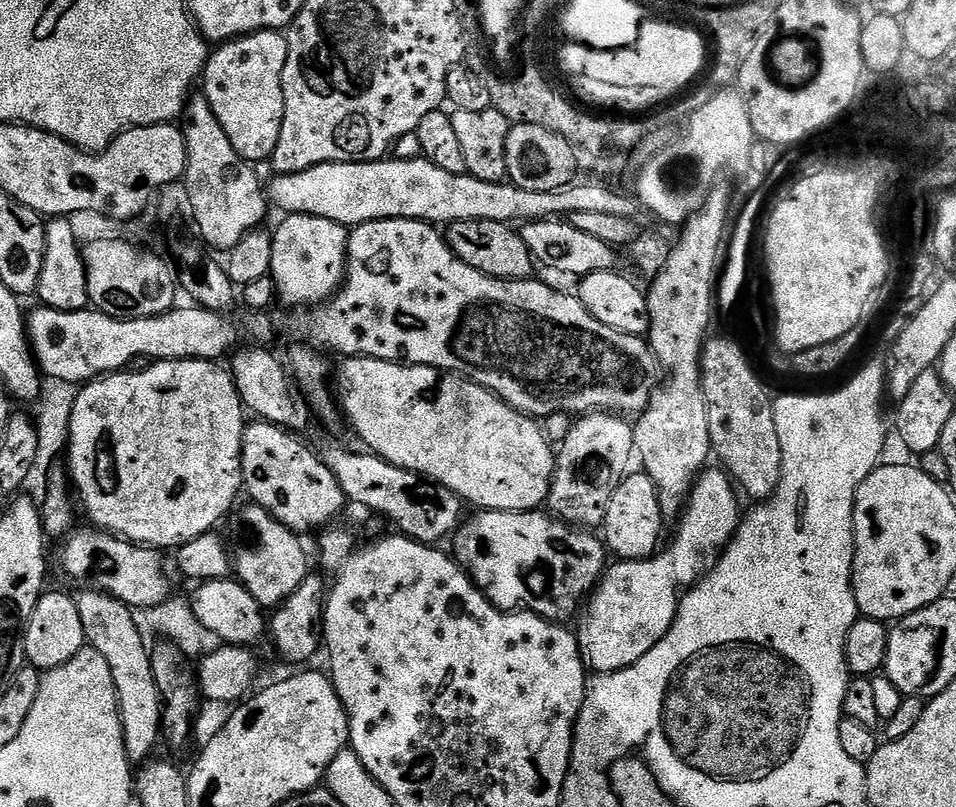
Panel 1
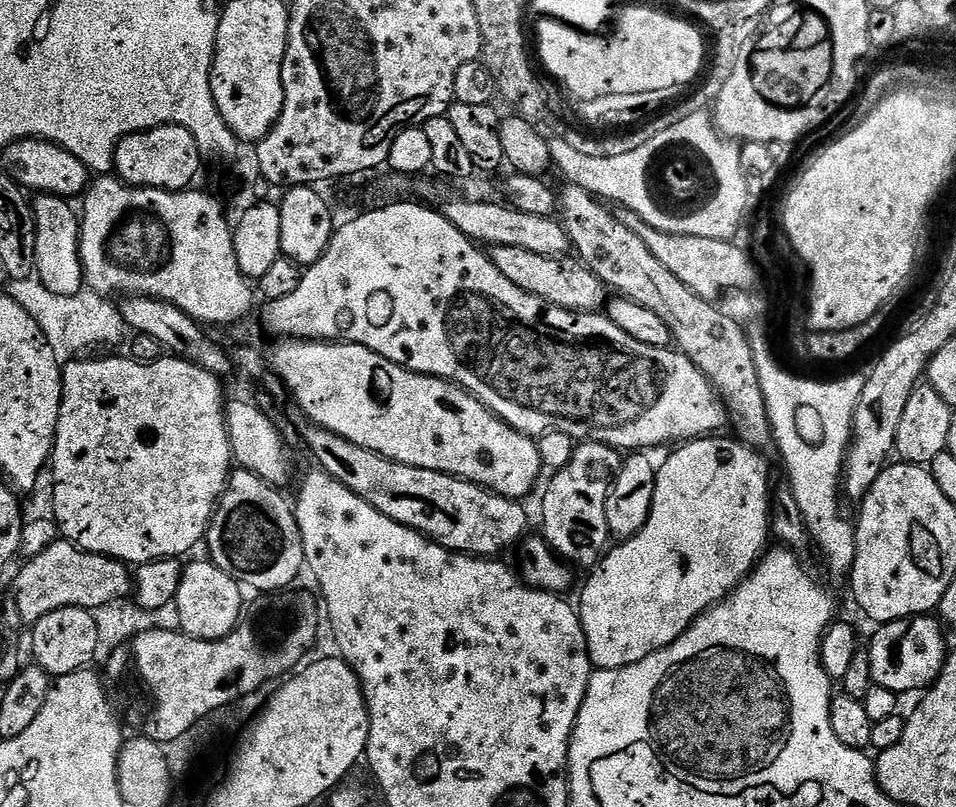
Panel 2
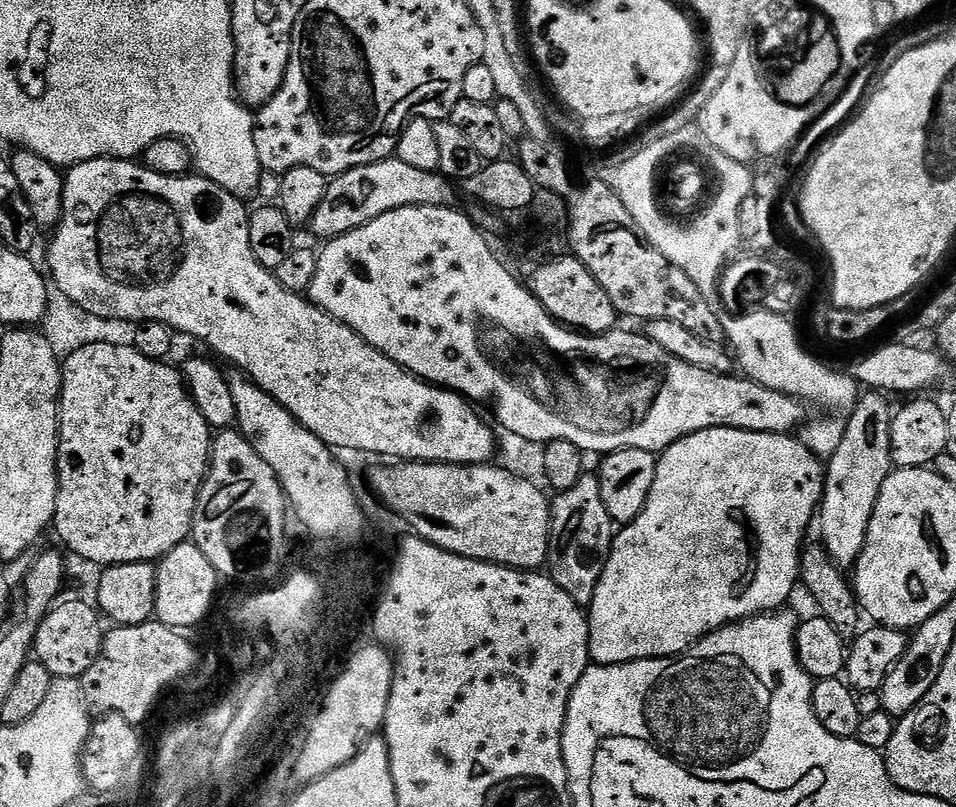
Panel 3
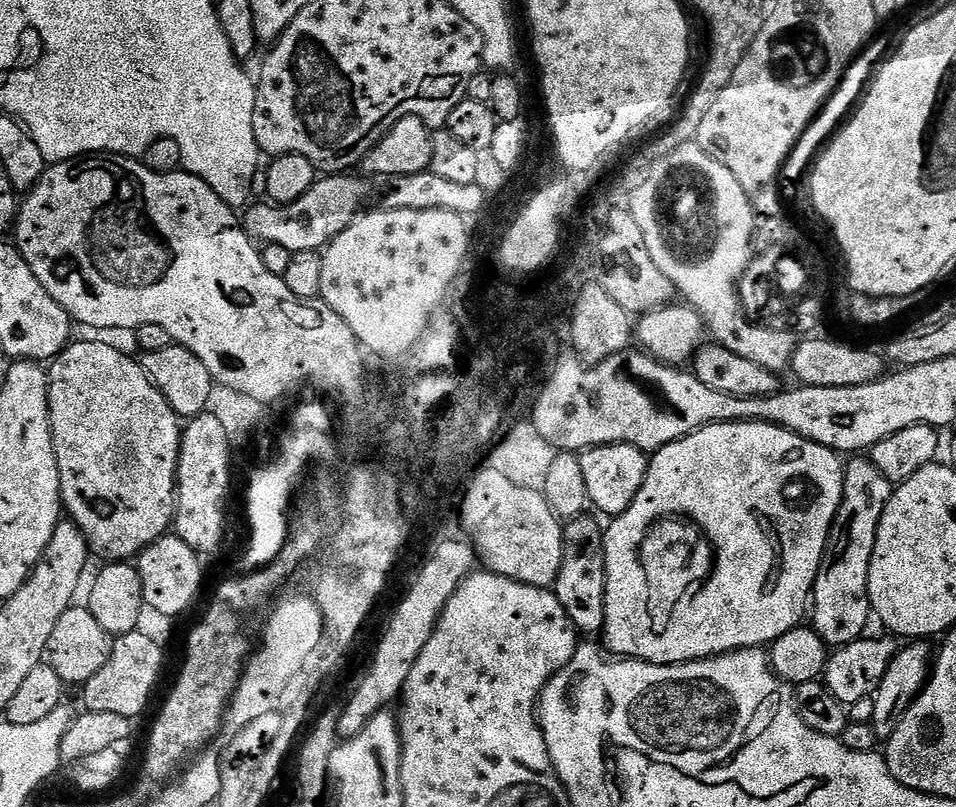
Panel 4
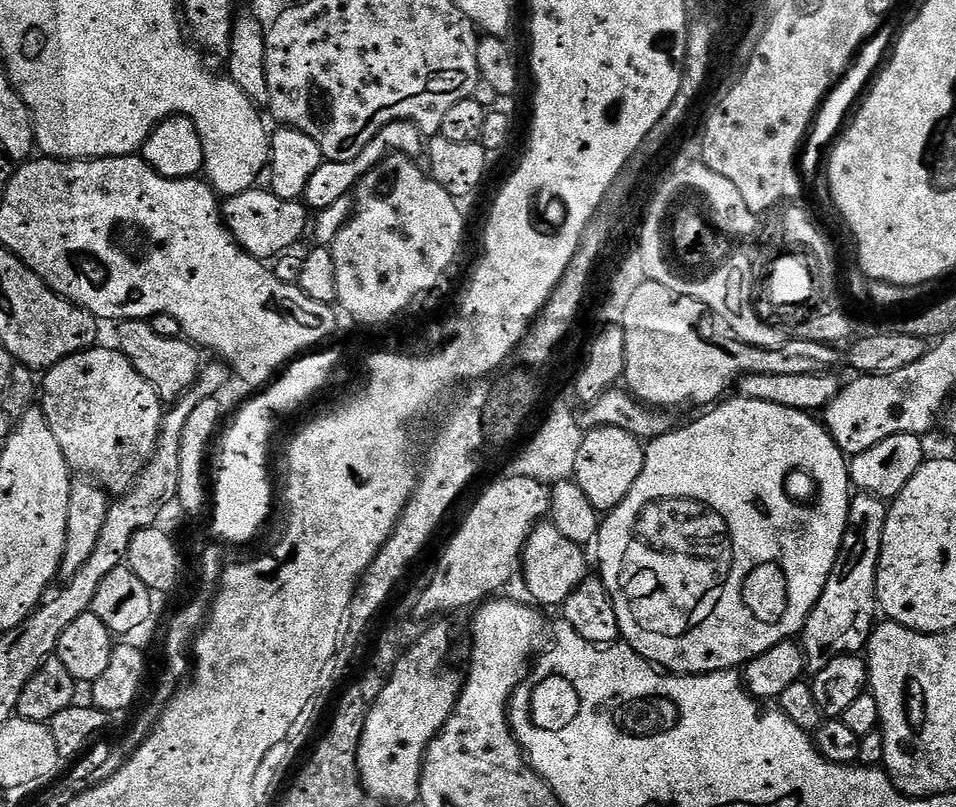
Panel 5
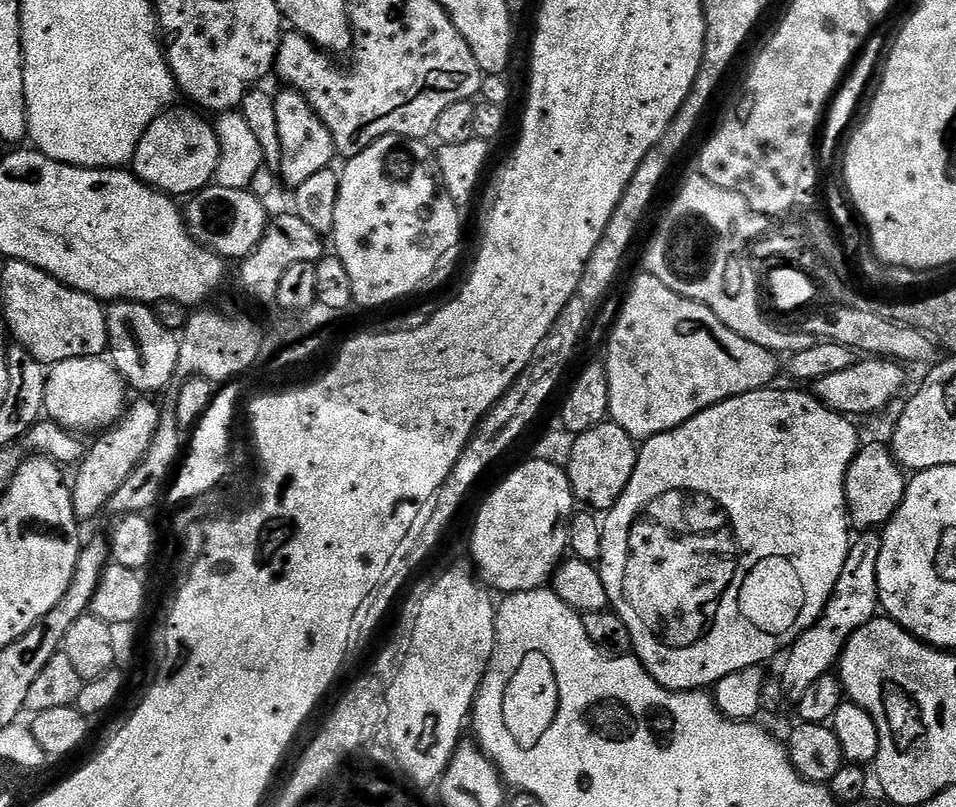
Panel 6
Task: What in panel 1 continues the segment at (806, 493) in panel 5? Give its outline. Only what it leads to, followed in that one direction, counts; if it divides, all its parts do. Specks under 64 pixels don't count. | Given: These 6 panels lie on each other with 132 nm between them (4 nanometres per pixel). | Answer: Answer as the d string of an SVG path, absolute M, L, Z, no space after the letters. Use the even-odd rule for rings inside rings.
M719 467L711 468L696 477L678 517L680 525L677 526L672 541L669 544L667 541L655 556L648 556L645 560L609 563L604 569L604 575L600 577L600 583L583 605L582 615L579 617L580 628L577 627L575 633L576 639L580 641L580 655L591 671L593 668L593 673L617 672L626 666L634 666L634 662L638 662L642 654L654 650L656 643L667 634L674 622L678 594L691 588L697 580L711 572L725 546L731 542L742 519L741 497L727 472Z

